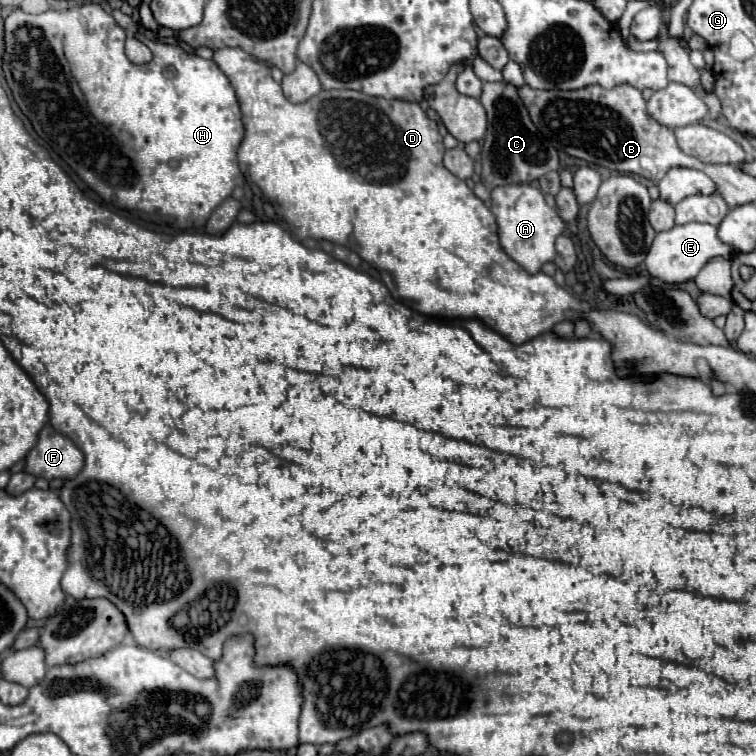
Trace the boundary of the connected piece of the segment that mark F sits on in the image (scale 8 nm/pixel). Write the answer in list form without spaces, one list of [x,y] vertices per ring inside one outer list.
[[[51,424],[41,428],[37,444],[25,458],[25,472],[47,480],[71,478],[81,470],[81,466],[81,450],[67,436],[55,432]]]

